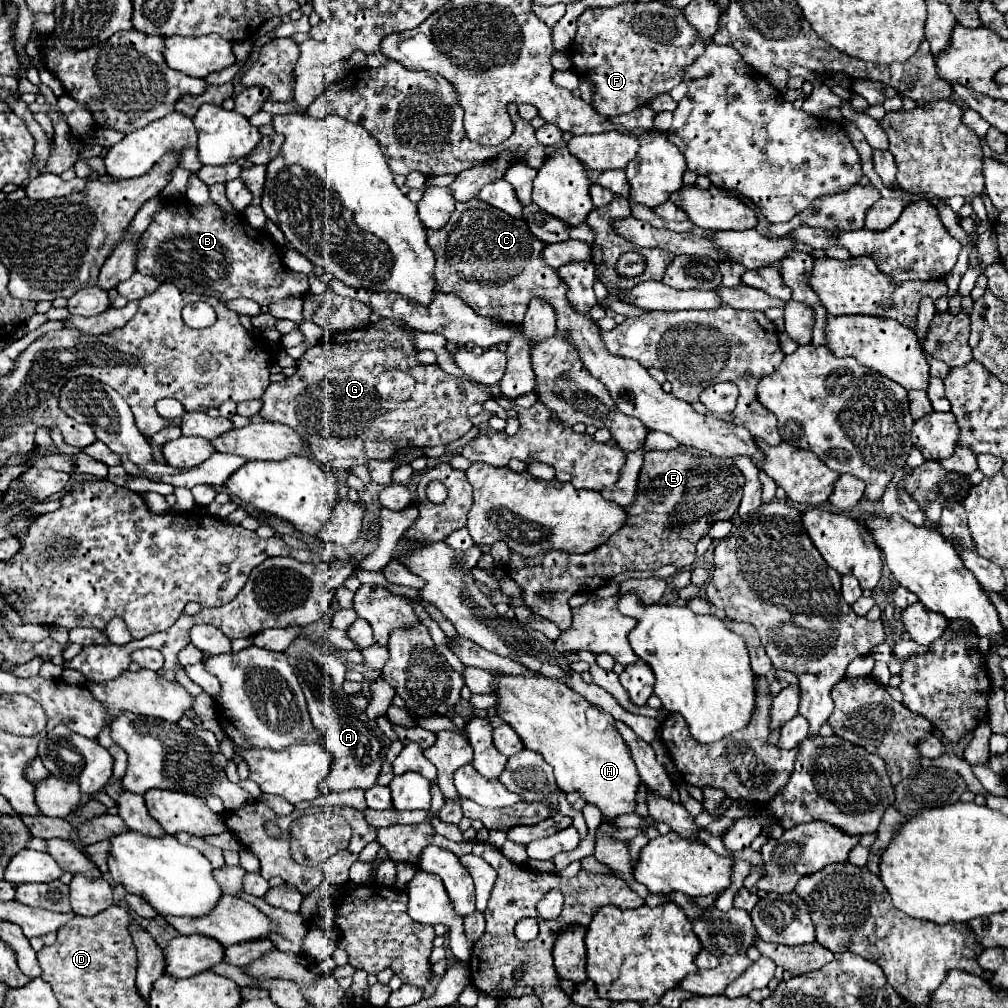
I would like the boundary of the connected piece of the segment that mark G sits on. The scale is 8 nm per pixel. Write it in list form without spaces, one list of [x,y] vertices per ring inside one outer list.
[[[382,319],[380,323],[372,323],[356,331],[332,335],[328,343],[310,347],[302,355],[296,375],[282,383],[272,383],[264,391],[264,405],[258,415],[266,421],[284,423],[298,431],[308,441],[314,457],[326,467],[348,469],[352,465],[366,465],[372,459],[386,461],[406,447],[428,449],[460,439],[472,429],[468,407],[472,403],[486,403],[492,399],[490,387],[454,377],[438,365],[420,365],[416,361],[418,351],[410,337],[402,333],[402,325],[404,323],[400,321]]]

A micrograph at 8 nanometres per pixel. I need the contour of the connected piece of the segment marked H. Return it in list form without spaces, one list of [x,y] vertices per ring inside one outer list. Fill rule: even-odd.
[[[498,675],[496,681],[496,695],[500,697],[498,715],[514,727],[526,749],[540,753],[552,765],[560,791],[578,793],[588,805],[598,807],[604,823],[636,811],[636,793],[642,783],[612,715],[588,703],[558,679],[512,679],[512,675]]]

